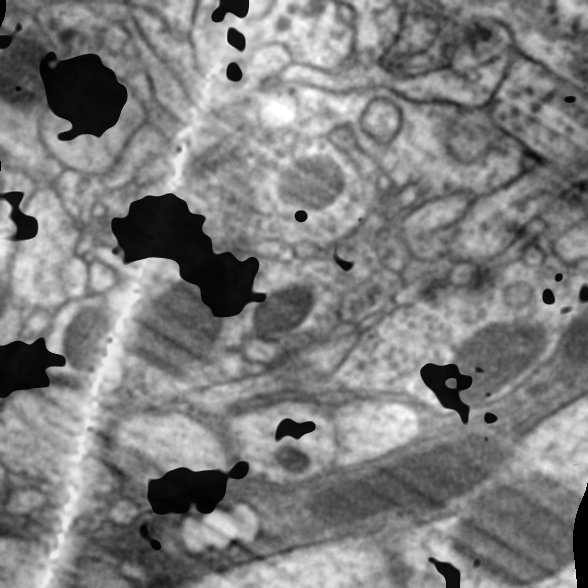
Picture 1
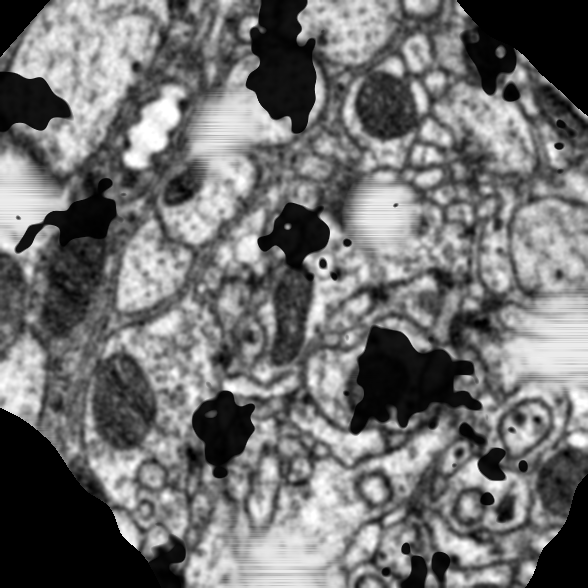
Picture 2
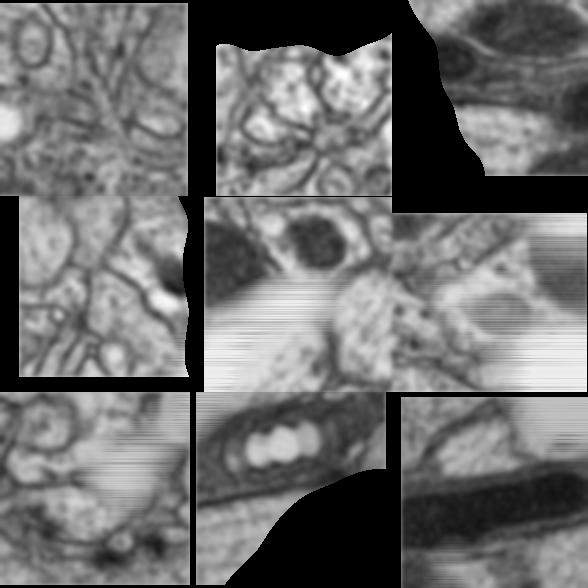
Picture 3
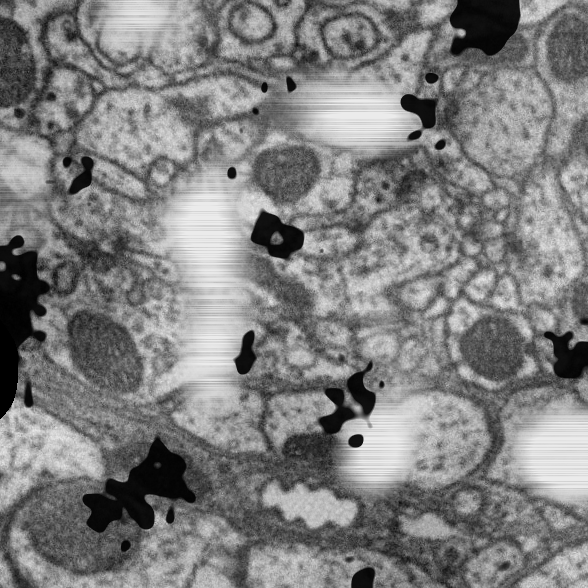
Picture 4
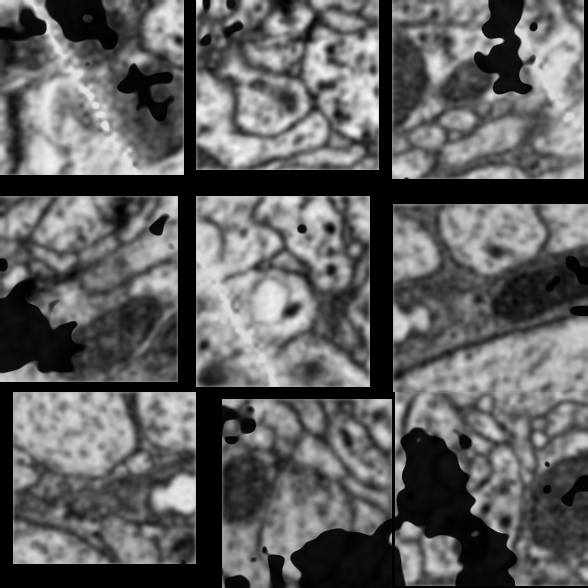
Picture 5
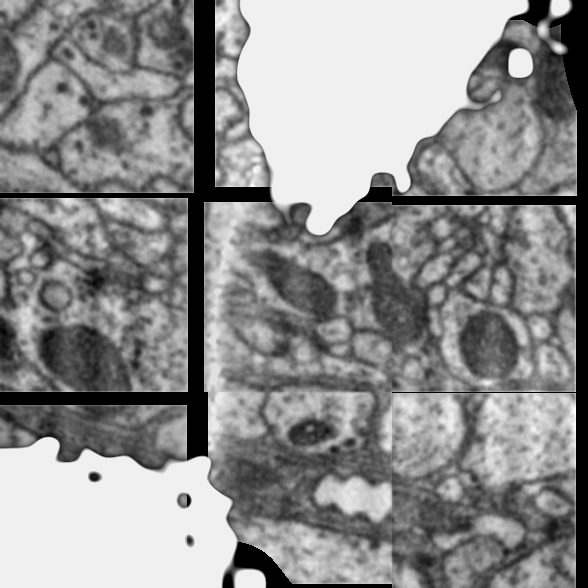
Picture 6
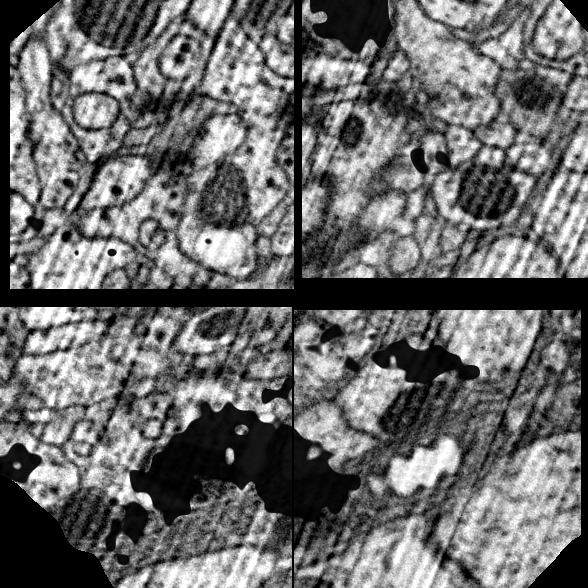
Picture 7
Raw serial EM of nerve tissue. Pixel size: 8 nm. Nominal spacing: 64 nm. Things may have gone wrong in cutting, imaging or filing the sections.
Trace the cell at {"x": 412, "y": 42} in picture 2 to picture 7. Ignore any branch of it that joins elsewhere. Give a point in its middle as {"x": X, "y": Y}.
{"x": 537, "y": 158}

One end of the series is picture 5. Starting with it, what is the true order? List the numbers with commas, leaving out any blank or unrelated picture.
5, 3, 1, 6, 2, 4, 7

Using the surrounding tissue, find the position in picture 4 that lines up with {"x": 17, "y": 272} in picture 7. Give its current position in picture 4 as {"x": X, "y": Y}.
{"x": 87, "y": 95}

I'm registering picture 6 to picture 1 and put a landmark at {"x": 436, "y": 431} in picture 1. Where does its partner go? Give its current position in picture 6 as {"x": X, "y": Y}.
{"x": 136, "y": 443}

